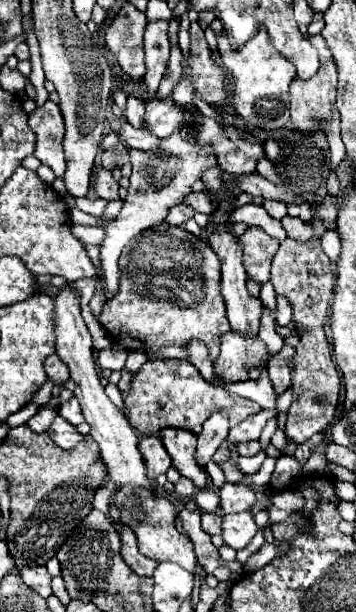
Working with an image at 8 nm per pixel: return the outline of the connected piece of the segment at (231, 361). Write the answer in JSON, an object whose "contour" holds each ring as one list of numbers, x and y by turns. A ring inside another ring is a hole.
{"contour":[[229,330,221,336,221,352,215,360,214,370,221,380,213,380,211,384,245,382,249,380,249,370,259,366,267,366,267,346,257,336,249,338]]}

